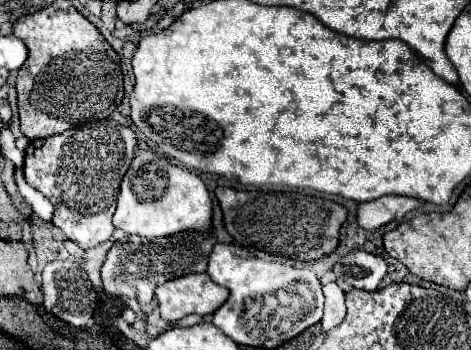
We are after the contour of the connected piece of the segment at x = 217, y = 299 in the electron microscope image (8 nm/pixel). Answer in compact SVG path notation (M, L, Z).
M185 274L155 288L161 318L177 322L187 314L213 314L229 296L207 274Z

